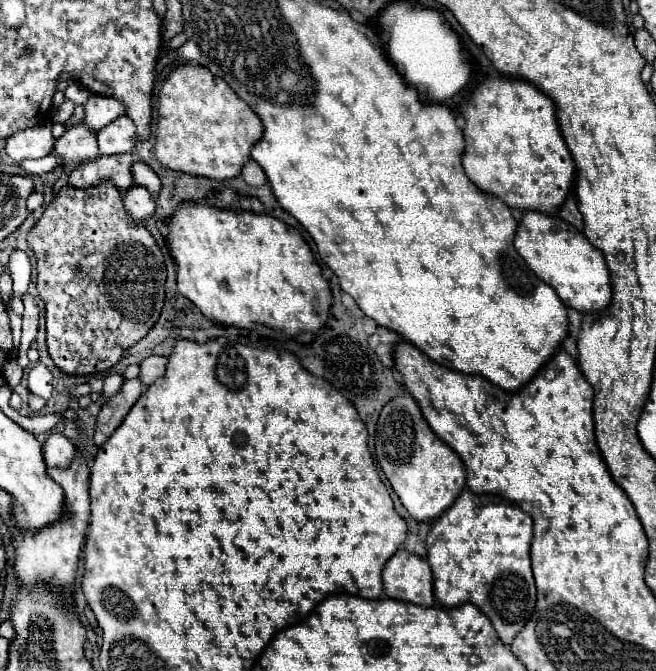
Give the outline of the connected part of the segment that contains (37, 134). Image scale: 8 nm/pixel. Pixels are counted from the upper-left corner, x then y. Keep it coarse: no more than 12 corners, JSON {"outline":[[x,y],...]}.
{"outline":[[51,124],[7,138],[5,154],[15,160],[43,158],[55,148]]}

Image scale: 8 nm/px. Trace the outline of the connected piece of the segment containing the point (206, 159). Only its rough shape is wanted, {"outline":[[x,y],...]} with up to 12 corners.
{"outline":[[203,66],[157,98],[157,160],[213,180],[241,174],[259,116]]}

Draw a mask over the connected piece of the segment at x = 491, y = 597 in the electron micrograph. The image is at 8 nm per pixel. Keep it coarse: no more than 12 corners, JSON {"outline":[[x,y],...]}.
{"outline":[[463,490],[427,534],[435,598],[509,646],[535,610],[533,520]]}

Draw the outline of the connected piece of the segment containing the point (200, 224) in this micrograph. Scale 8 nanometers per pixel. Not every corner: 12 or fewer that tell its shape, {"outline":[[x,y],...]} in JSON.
{"outline":[[181,204],[177,288],[205,318],[317,334],[333,296],[299,230]]}

